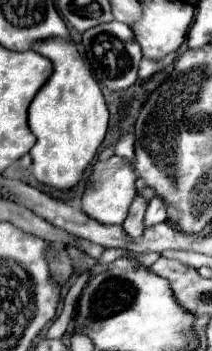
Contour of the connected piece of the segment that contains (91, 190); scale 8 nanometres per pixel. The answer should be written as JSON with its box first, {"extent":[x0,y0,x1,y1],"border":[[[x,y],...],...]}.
{"extent":[82,157,136,225],"border":[[[110,157],[106,163],[96,163],[82,195],[82,211],[102,225],[118,225],[126,219],[130,201],[136,193],[136,173],[120,157]]]}

